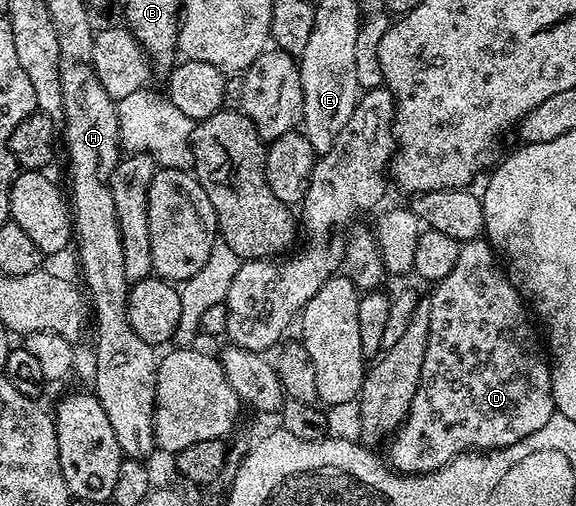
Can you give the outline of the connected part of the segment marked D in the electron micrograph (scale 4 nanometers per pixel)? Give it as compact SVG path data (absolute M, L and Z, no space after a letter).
M484 239L463 242L458 251L458 261L454 263L452 270L446 275L446 279L435 282L433 289L436 290L433 291L432 297L430 296L428 301L430 307L430 339L426 347L426 359L422 363L420 386L410 403L410 411L406 415L406 419L400 424L400 428L396 430L391 438L390 444L392 446L388 449L388 457L392 460L390 462L391 468L400 475L419 475L431 472L434 469L440 469L456 457L472 451L468 449L504 449L507 445L516 445L519 441L534 436L539 429L544 429L547 425L550 425L556 413L556 404L552 394L552 371L545 354L544 357L540 354L540 345L542 349L541 334L540 337L536 334L536 329L532 326L533 318L530 316L530 309L525 298L521 297L520 292L508 280L508 274L498 264L497 254L491 244Z

